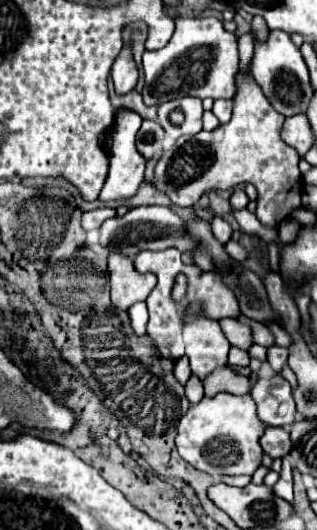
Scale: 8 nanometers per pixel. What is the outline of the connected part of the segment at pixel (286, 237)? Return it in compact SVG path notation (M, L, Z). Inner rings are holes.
M286 219L286 221L282 221L282 223L280 223L280 229L278 229L280 241L282 241L282 243L294 241L294 237L298 235L298 231L300 231L300 225L298 225L296 219Z

